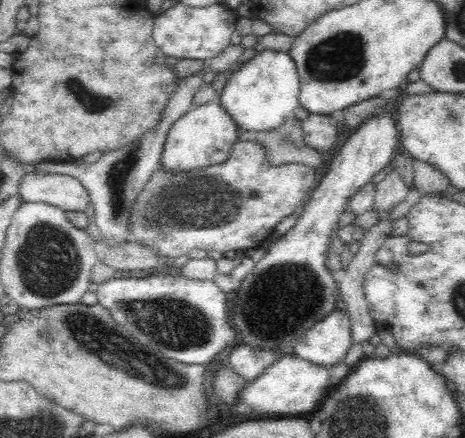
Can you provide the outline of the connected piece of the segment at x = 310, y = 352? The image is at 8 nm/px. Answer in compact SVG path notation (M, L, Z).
M335 311L313 325L305 339L297 341L293 355L311 361L313 365L331 369L333 365L345 361L353 345L351 317L347 311Z

